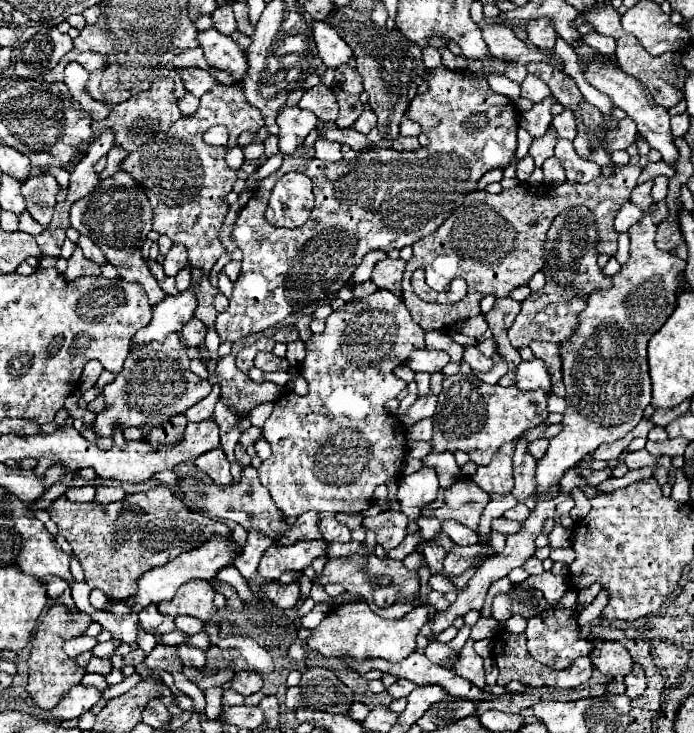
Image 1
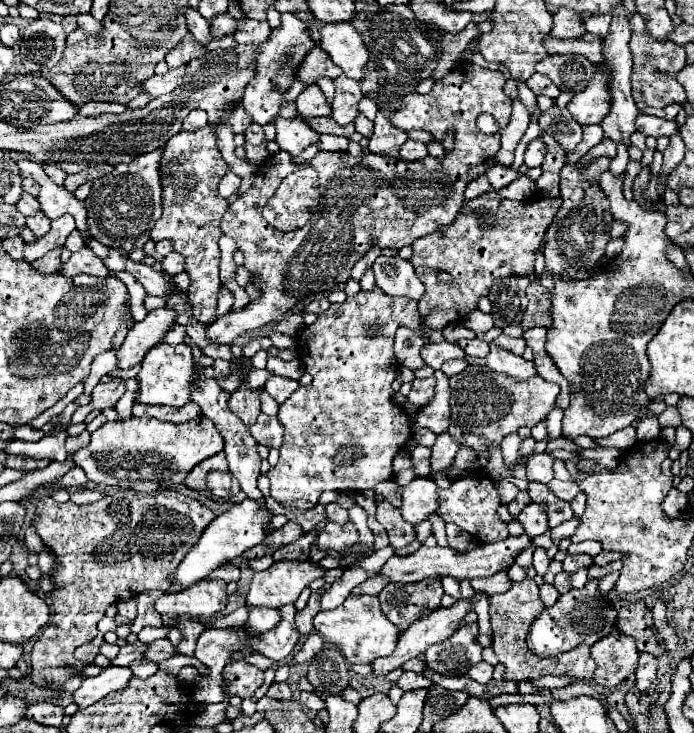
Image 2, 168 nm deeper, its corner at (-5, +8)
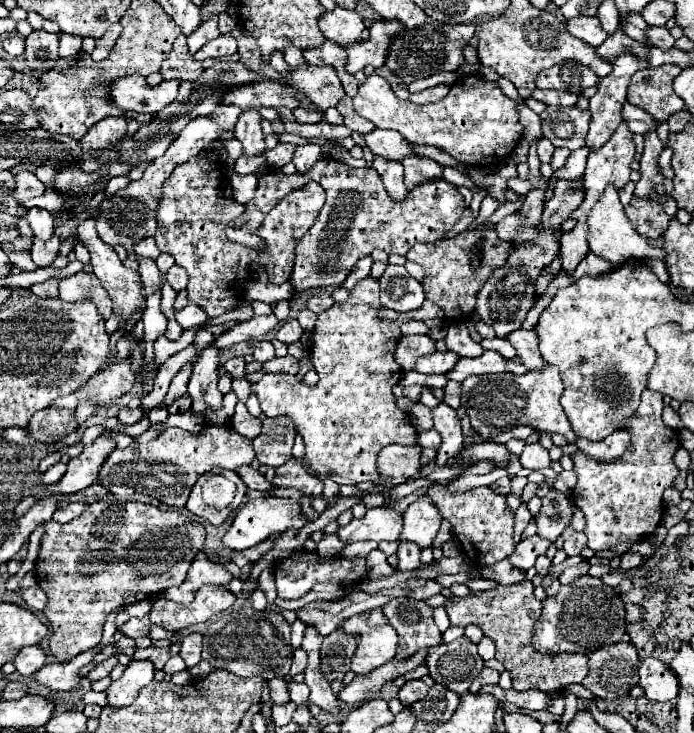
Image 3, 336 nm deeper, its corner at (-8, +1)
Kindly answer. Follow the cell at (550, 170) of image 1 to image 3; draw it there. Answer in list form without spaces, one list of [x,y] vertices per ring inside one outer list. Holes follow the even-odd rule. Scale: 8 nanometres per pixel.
[[[548,106],[542,114],[542,132],[554,146],[564,146],[568,150],[578,150],[584,146],[584,138],[590,124],[590,110],[580,110],[576,106]]]

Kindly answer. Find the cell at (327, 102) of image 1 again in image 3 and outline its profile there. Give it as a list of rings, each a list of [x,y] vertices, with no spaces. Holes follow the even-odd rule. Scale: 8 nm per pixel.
[[[296,108],[294,110],[294,118],[296,122],[300,124],[314,124],[314,122],[320,122],[324,118],[322,112],[308,112],[308,110],[302,110],[302,108]]]

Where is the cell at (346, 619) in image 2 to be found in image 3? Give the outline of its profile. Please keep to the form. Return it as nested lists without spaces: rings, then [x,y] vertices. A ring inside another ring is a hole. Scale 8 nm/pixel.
[[[380,608],[372,610],[370,614],[352,616],[340,628],[350,636],[358,634],[360,638],[350,666],[354,674],[370,674],[374,668],[394,658],[398,636]]]

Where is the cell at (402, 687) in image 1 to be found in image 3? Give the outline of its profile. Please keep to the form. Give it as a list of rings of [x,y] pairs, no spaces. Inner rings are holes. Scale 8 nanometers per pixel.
[[[410,680],[400,688],[398,700],[402,702],[402,706],[412,706],[414,702],[422,700],[426,694],[428,694],[428,686],[422,680]]]

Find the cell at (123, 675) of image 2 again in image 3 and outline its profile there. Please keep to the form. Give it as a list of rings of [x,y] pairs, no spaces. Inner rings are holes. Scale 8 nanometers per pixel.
[[[132,660],[126,672],[122,674],[120,680],[114,680],[106,694],[108,694],[108,704],[122,708],[128,706],[136,700],[136,694],[154,680],[154,664],[150,660]]]

